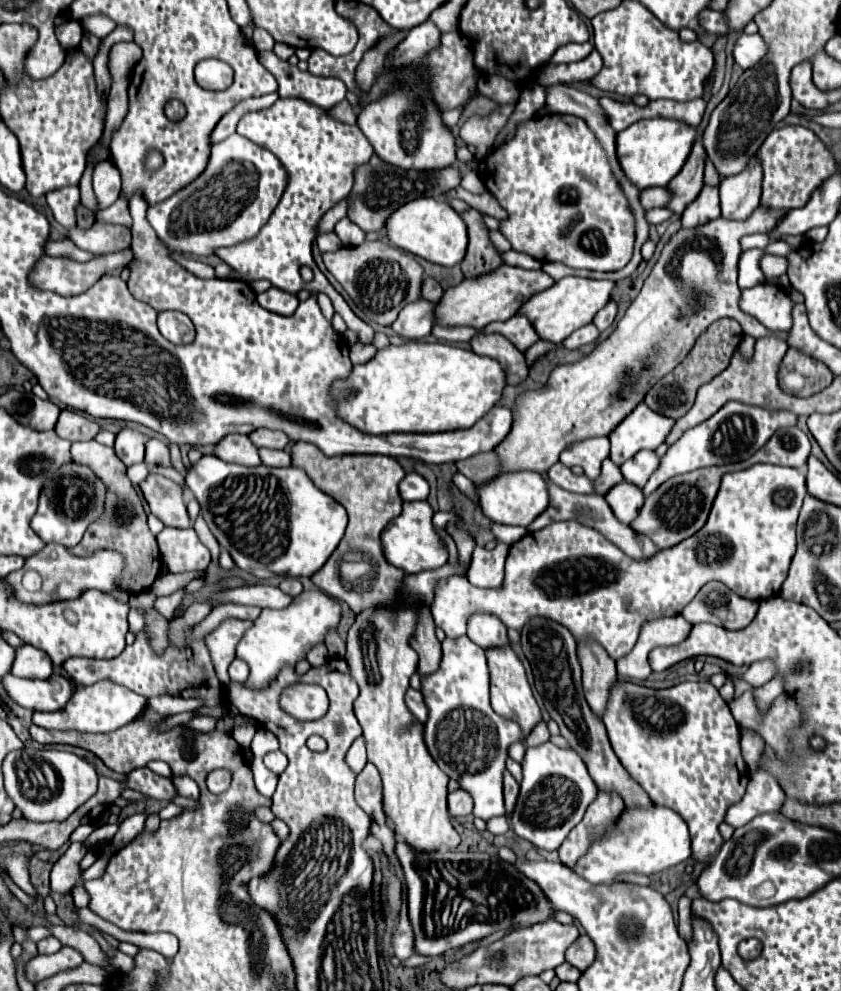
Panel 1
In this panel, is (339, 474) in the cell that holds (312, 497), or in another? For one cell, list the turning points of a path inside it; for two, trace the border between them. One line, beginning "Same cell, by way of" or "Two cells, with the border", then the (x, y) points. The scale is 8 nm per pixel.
Two cells, with the border (303, 469), (309, 473), (310, 478), (312, 478), (314, 484), (319, 489), (332, 496), (334, 500), (340, 502), (344, 507)

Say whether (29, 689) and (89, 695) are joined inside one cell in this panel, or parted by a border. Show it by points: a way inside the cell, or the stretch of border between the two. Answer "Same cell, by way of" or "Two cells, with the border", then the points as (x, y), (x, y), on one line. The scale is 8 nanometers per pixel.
Two cells, with the border (33, 711), (57, 712), (58, 710), (63, 710), (67, 705), (69, 705), (70, 700), (74, 697), (75, 691), (77, 690), (77, 685)

